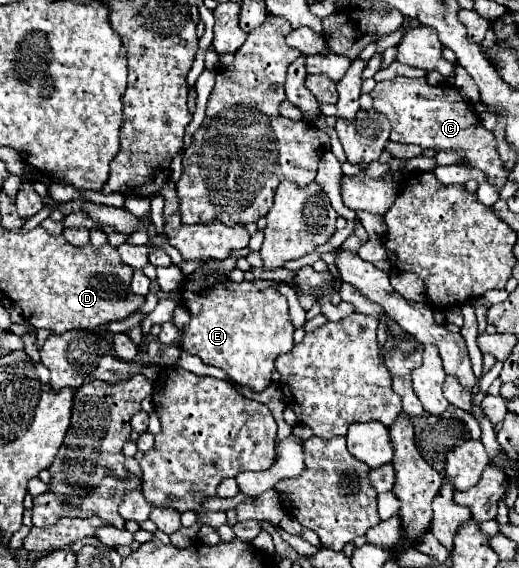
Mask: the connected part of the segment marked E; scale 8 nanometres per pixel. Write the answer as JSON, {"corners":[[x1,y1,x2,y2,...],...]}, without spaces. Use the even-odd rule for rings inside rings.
{"corners":[[196,270,192,280,186,280,182,284,182,304,190,308,192,320,182,332,182,348,188,350,190,354,198,356,204,364,216,366,228,374,230,380,234,380,240,386,250,388,252,392,262,392,272,384,272,370,274,370,274,360,280,354,286,354,292,350,292,334,294,326,288,318,288,302,286,298,276,290,258,290,254,284,244,282,244,284,234,284,230,278,218,272,206,272,206,270]]}

